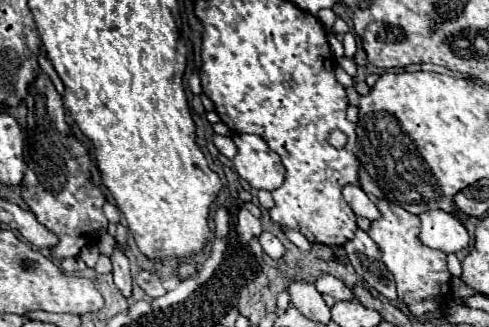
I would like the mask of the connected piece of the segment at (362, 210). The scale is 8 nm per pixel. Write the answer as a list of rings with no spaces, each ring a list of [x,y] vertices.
[[[347,184],[343,188],[343,198],[357,216],[365,216],[369,220],[381,218],[381,212],[377,210],[375,202],[363,192],[363,188],[359,184]]]

